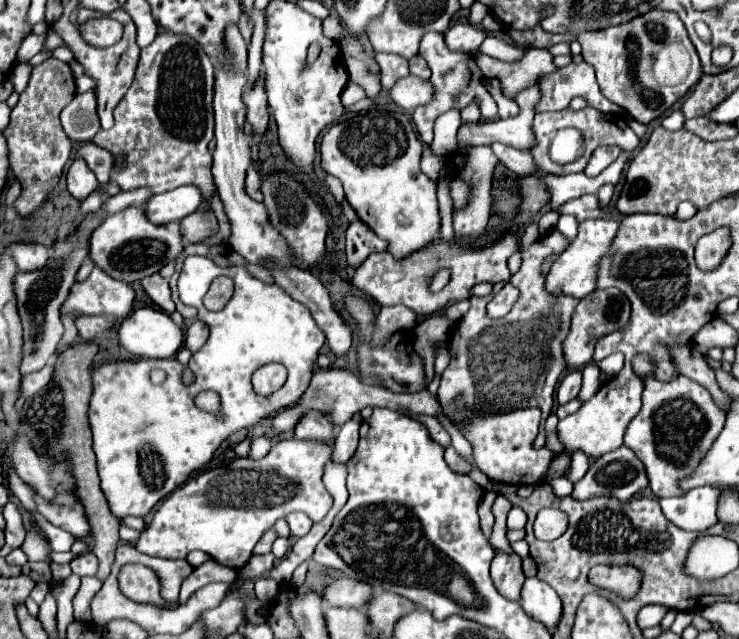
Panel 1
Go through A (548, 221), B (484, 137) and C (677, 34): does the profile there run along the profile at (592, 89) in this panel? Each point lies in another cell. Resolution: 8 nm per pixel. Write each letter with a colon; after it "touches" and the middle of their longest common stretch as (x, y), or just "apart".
A: apart
B: touches (540, 97)
C: touches (600, 89)

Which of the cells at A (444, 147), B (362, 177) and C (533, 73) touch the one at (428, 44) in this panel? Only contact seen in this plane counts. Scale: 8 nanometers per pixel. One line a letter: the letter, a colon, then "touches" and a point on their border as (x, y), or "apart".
A: touches (436, 119)
B: touches (416, 131)
C: touches (479, 66)

